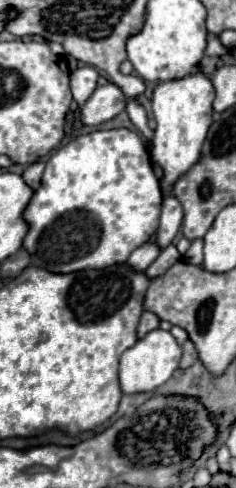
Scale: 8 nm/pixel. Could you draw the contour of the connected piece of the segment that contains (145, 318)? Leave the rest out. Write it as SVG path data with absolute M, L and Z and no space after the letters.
M144 311L144 313L142 313L142 317L140 317L138 337L146 335L146 333L150 333L150 331L154 331L154 329L158 329L158 325L160 325L160 319L158 319L154 313L150 313L150 311Z

